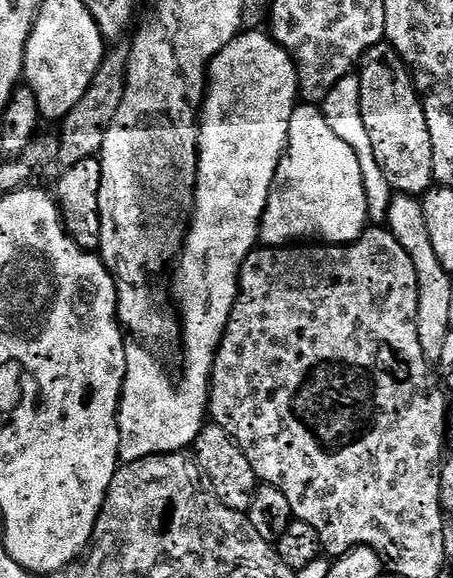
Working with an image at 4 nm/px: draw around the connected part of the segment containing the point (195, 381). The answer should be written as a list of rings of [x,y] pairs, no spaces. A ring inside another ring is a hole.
[[[243,32],[210,63],[198,122],[198,182],[194,188],[194,211],[190,215],[186,243],[176,261],[178,270],[174,273],[174,297],[182,308],[180,333],[184,341],[186,337],[186,370],[182,373],[182,382],[174,386],[169,375],[146,350],[149,348],[138,343],[127,344],[126,374],[122,380],[122,398],[118,400],[119,462],[189,450],[202,426],[207,424],[214,356],[218,354],[218,345],[226,333],[226,325],[238,298],[238,276],[244,259],[259,244],[258,228],[278,164],[286,150],[294,106],[299,101],[298,66],[290,52],[277,45],[269,32]]]

